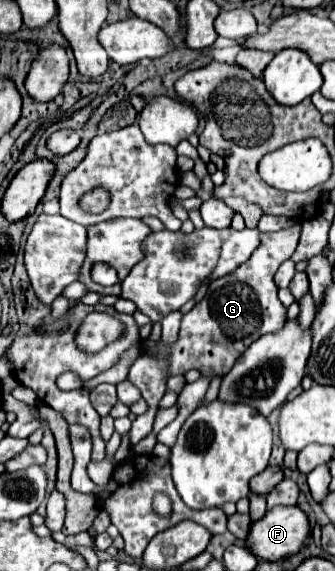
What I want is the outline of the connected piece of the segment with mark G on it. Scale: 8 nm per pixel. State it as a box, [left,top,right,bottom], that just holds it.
[170,225,300,377]

